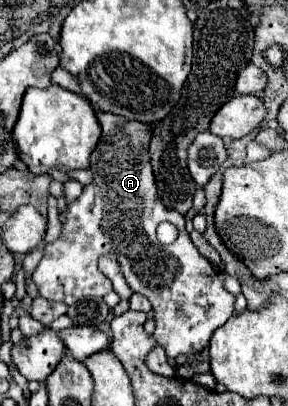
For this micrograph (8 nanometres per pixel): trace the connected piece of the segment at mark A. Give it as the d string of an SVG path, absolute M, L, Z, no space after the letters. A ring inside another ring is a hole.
M95 110L97 120L103 128L99 144L91 152L91 174L93 182L83 186L83 194L67 206L67 222L63 224L61 236L45 246L45 256L33 272L33 282L39 288L39 294L47 300L63 302L67 306L75 304L81 298L103 298L112 291L110 280L97 268L97 260L104 253L117 252L123 276L129 282L131 290L149 298L155 312L155 340L165 348L169 358L177 358L181 354L197 354L201 352L217 326L223 326L227 318L235 310L235 296L225 290L225 272L217 272L211 262L193 246L189 232L185 230L185 218L167 208L159 194L149 158L149 142L151 142L151 126L143 122L133 122L123 116L115 116L111 112ZM161 222L171 222L179 228L179 238L171 246L161 246L157 242L155 230Z

